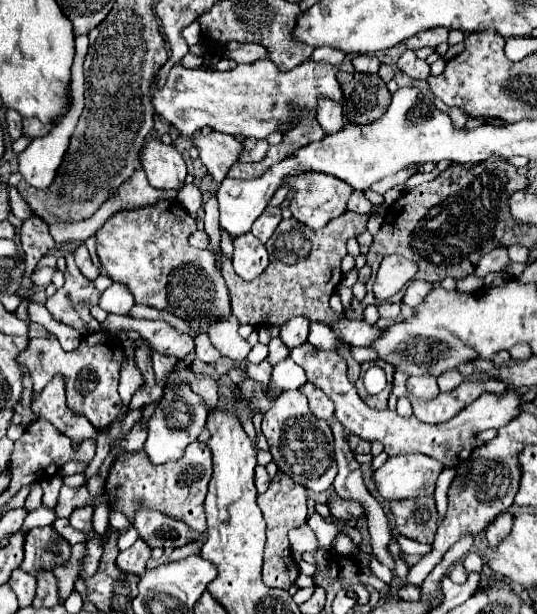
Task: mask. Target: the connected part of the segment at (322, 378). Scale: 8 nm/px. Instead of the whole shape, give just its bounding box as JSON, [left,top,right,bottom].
[291,343,521,467]

